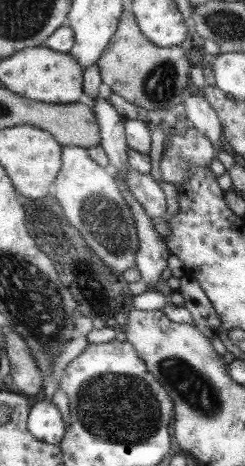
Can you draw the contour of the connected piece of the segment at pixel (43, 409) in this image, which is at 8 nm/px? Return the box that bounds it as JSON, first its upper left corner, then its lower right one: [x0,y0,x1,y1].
[29,399,69,447]

